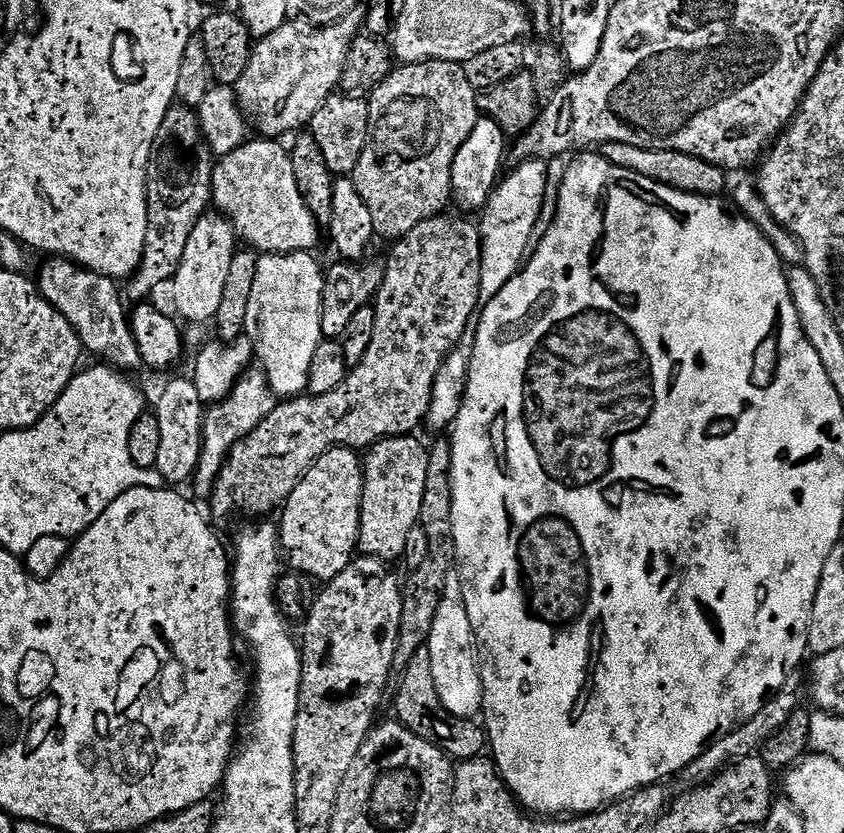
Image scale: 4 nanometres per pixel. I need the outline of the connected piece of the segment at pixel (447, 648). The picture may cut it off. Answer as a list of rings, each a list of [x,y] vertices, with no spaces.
[[[441,599],[436,610],[426,651],[430,654],[430,670],[434,674],[434,686],[438,690],[442,706],[446,706],[450,714],[472,718],[481,711],[484,702],[484,691],[480,685],[478,648],[474,643],[470,618],[464,609],[463,599],[448,599]]]

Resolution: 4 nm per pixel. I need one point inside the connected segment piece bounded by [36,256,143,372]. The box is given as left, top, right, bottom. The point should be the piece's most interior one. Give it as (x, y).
(91, 303)

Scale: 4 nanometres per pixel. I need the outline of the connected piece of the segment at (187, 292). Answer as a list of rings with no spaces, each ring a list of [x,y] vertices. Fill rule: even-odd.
[[[202,218],[192,227],[192,233],[184,242],[184,253],[182,254],[181,264],[174,277],[170,281],[172,288],[172,304],[176,307],[175,315],[181,321],[188,320],[189,325],[204,326],[208,320],[215,321],[218,314],[218,305],[222,303],[222,290],[226,290],[226,274],[230,274],[230,262],[238,248],[238,240],[234,235],[233,227],[227,219],[208,220]]]

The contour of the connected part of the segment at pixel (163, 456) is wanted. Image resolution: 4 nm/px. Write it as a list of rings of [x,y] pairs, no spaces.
[[[178,378],[172,381],[162,392],[156,406],[158,424],[158,448],[156,450],[155,471],[164,478],[164,482],[176,486],[180,476],[182,484],[187,483],[196,471],[200,456],[201,435],[204,414],[202,403],[191,379]]]

